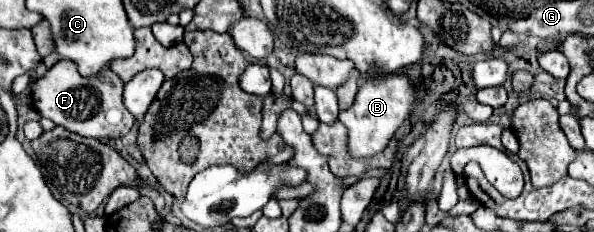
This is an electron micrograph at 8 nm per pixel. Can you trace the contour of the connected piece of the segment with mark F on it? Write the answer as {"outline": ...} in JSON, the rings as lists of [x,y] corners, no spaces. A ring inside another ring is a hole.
{"outline":[[[61,59],[33,83],[33,105],[43,117],[49,117],[55,125],[63,125],[73,133],[95,139],[117,139],[125,137],[135,121],[125,109],[121,93],[123,81],[109,67],[93,79],[85,79],[75,63]]]}

